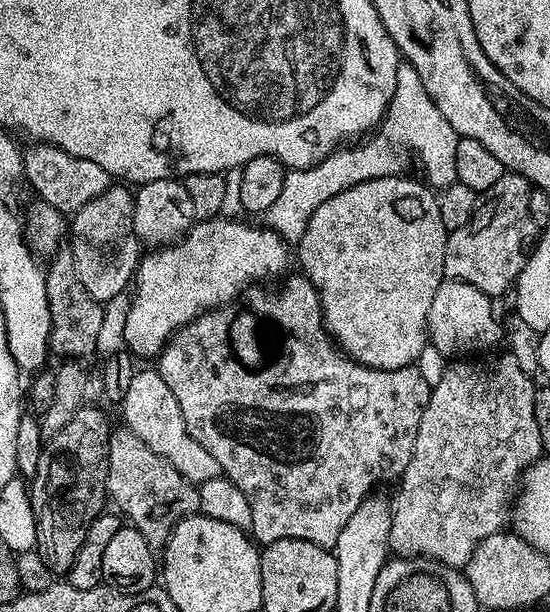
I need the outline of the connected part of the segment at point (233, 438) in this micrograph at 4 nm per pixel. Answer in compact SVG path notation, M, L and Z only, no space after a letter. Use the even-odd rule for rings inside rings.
M301 273L292 274L279 288L278 298L270 290L250 288L241 295L237 304L227 304L219 306L216 310L207 310L197 318L193 318L186 326L181 326L166 341L162 353L157 355L156 369L164 384L172 388L172 396L176 396L176 404L180 404L180 412L184 416L184 424L192 440L208 448L216 464L220 464L222 474L231 478L236 488L240 488L240 492L248 496L248 508L252 508L250 530L253 541L265 544L276 540L308 540L314 544L333 548L344 524L348 524L356 508L360 508L362 501L373 491L370 489L377 482L393 483L402 477L404 468L412 456L412 448L416 444L416 432L420 428L420 416L424 416L424 408L428 404L432 388L421 376L417 365L401 366L395 370L377 370L347 358L326 332L326 326L322 322L322 301L316 288ZM273 314L278 317L278 334L266 330L266 321Z

